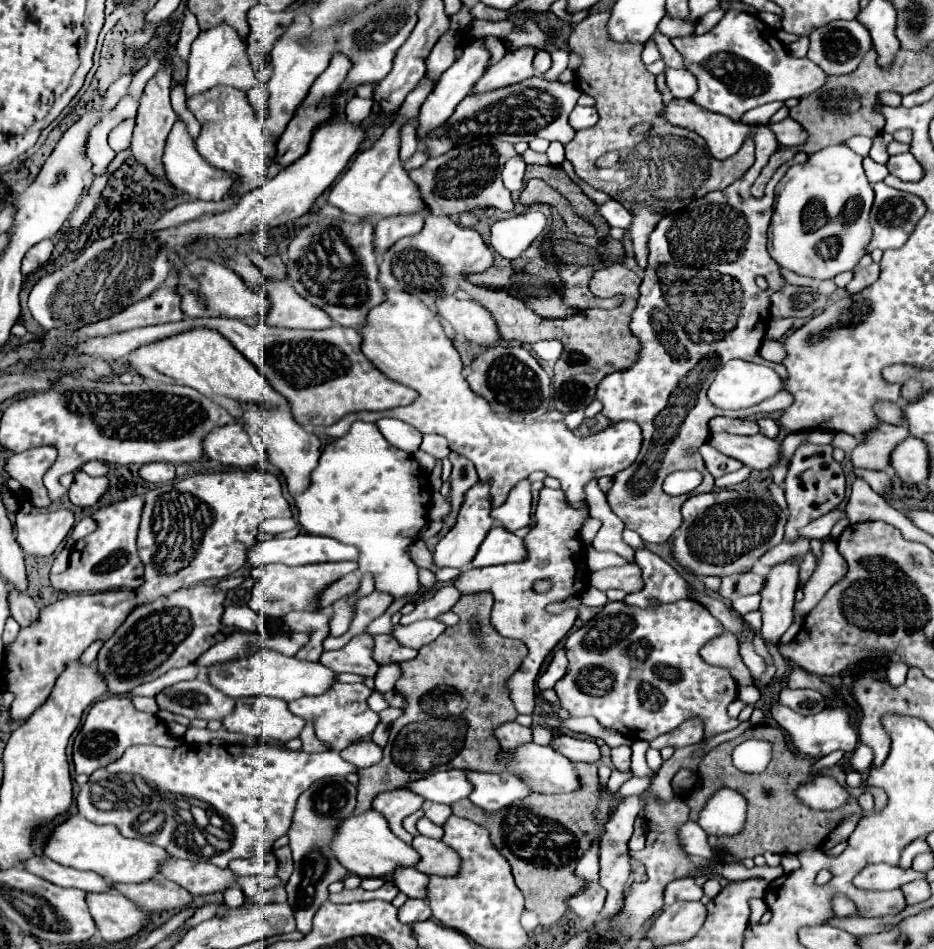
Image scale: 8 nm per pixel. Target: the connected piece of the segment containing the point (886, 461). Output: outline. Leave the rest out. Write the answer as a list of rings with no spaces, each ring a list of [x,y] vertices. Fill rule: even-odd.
[[[881,424],[879,428],[871,430],[863,438],[863,442],[857,444],[857,448],[851,452],[851,462],[855,464],[855,468],[887,470],[891,466],[891,452],[907,436],[907,426]]]

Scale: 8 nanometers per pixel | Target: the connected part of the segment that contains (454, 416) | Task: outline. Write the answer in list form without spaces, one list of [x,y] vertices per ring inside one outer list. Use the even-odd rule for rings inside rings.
[[[385,290],[387,300],[379,306],[375,306],[369,316],[367,316],[367,324],[361,328],[361,336],[363,336],[363,354],[389,378],[395,382],[401,382],[413,390],[419,392],[419,398],[405,408],[393,408],[391,412],[357,412],[357,414],[347,414],[345,418],[341,418],[337,424],[325,428],[323,432],[331,438],[339,438],[343,434],[347,434],[349,426],[355,420],[363,420],[363,422],[377,422],[381,416],[385,418],[397,418],[403,420],[407,424],[411,424],[415,430],[419,430],[421,434],[439,434],[449,442],[449,448],[465,458],[469,458],[481,480],[491,480],[491,496],[493,496],[493,506],[497,508],[499,504],[503,504],[503,500],[507,500],[511,488],[515,488],[517,482],[525,480],[531,472],[541,470],[547,476],[553,476],[561,482],[561,490],[567,496],[567,504],[571,508],[585,508],[585,484],[591,480],[597,480],[601,476],[613,476],[619,470],[625,470],[627,466],[631,466],[641,450],[641,428],[637,422],[619,422],[615,426],[609,426],[605,430],[601,430],[595,436],[589,438],[577,438],[567,426],[565,422],[515,422],[509,417],[509,414],[496,414],[489,408],[487,400],[483,400],[481,396],[477,396],[475,392],[471,392],[469,384],[463,378],[463,362],[459,358],[459,352],[453,348],[451,340],[447,338],[441,322],[435,318],[435,314],[415,296],[407,294],[407,292],[399,292],[399,290]]]

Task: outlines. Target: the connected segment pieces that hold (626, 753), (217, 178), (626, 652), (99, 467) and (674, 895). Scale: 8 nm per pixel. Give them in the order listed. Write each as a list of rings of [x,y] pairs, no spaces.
[[[619,746],[611,750],[611,760],[617,770],[629,772],[631,770],[631,748],[629,746]]]
[[[177,120],[171,134],[167,136],[167,144],[163,150],[163,166],[167,172],[167,180],[175,192],[175,198],[165,198],[165,202],[167,202],[167,204],[163,204],[165,210],[171,210],[177,204],[183,204],[187,200],[189,202],[191,200],[215,200],[217,202],[217,200],[223,200],[223,196],[227,196],[231,192],[231,186],[233,186],[231,176],[227,176],[227,172],[223,172],[223,170],[211,168],[201,158],[201,154],[195,148],[195,142],[187,134],[187,126],[181,120]]]
[[[691,598],[661,604],[655,608],[637,608],[625,602],[607,602],[595,618],[591,618],[585,626],[567,636],[567,672],[555,684],[553,690],[557,692],[561,708],[567,710],[571,718],[593,716],[599,724],[613,728],[633,740],[657,738],[659,734],[681,726],[685,720],[693,716],[699,716],[705,722],[705,738],[729,732],[739,726],[739,720],[733,720],[727,714],[727,706],[737,698],[739,686],[735,680],[731,680],[729,670],[709,666],[699,656],[699,650],[723,632],[723,624],[717,618],[713,618],[703,604]]]
[[[90,461],[81,469],[91,476],[105,476],[109,471],[109,465],[101,461]]]
[[[683,878],[675,880],[665,888],[665,902],[673,904],[679,900],[701,900],[703,888],[697,888],[693,878]]]

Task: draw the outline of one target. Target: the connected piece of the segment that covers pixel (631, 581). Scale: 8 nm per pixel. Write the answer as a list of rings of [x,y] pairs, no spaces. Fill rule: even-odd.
[[[627,564],[621,568],[605,568],[605,570],[593,572],[589,582],[591,582],[591,586],[595,586],[603,592],[609,588],[621,588],[629,594],[629,592],[639,592],[643,588],[641,572],[635,564]]]

